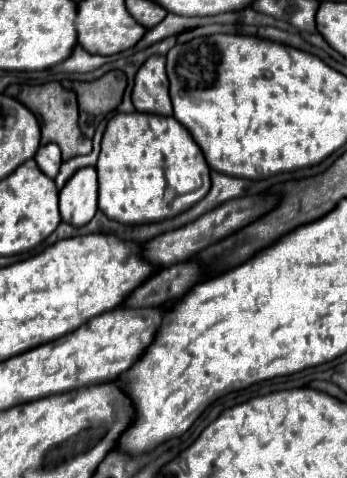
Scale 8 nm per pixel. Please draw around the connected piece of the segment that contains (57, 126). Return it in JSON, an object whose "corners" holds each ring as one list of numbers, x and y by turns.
{"corners":[[48,82,42,86,22,86,16,98,36,114,42,128,42,144,56,142,62,148,62,160,70,160,80,154,90,154,92,140,84,140,78,128,78,102,72,90,62,88,60,82]]}

